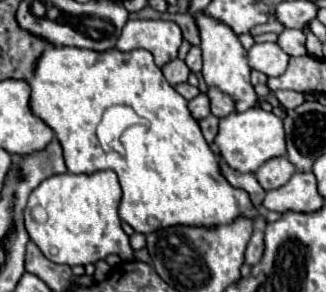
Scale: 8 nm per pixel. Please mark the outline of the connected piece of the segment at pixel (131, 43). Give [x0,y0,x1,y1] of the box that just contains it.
[116,20,182,68]

